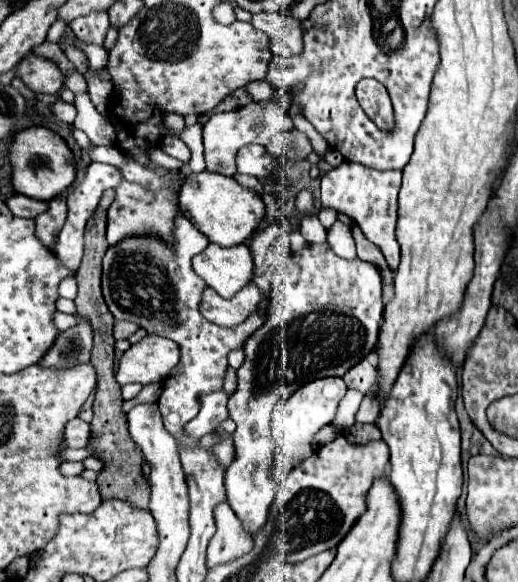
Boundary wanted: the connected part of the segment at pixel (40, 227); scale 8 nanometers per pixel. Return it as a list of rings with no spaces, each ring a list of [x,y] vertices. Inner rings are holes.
[[[53,198],[53,200],[49,200],[47,212],[43,212],[43,214],[39,214],[39,216],[35,218],[35,222],[37,222],[37,232],[35,232],[37,238],[39,238],[45,246],[53,248],[53,246],[55,246],[55,240],[57,240],[57,234],[59,234],[61,226],[65,224],[65,218],[67,218],[65,200],[63,200],[63,198]]]

